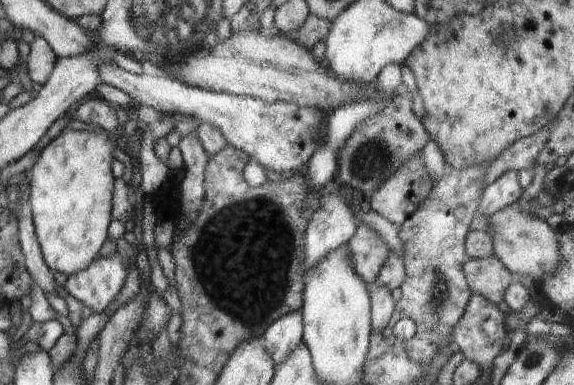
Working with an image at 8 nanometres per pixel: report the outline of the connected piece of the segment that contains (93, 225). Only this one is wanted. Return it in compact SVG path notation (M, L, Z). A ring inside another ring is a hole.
M92 125L89 129L64 129L39 154L30 173L31 217L43 259L49 269L71 277L73 273L85 269L99 255L107 238L107 229L112 221L113 177L112 164L114 150L119 141L118 131L103 131Z

